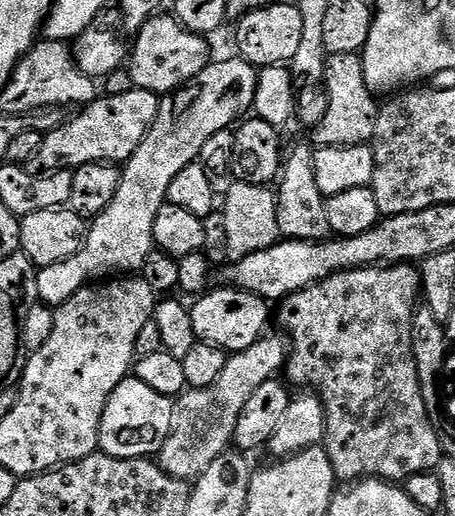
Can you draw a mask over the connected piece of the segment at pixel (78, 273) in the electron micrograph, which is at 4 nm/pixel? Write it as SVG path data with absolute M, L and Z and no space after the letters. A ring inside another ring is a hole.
M212 60L201 71L201 75L197 75L188 85L182 85L180 89L166 94L160 100L157 119L153 119L153 127L147 132L147 138L143 140L141 147L137 147L137 151L122 166L121 187L117 187L117 195L113 195L113 203L109 203L109 207L105 207L105 211L101 211L101 215L90 222L83 248L77 251L77 255L61 263L44 265L39 269L37 295L42 304L61 306L86 285L99 283L116 275L135 275L142 270L145 259L149 259L149 255L156 248L153 223L157 219L157 211L161 211L161 207L167 204L169 183L173 183L173 178L184 167L189 167L189 163L200 160L202 148L211 136L217 132L230 130L236 122L252 112L260 70L250 61L234 60Z

